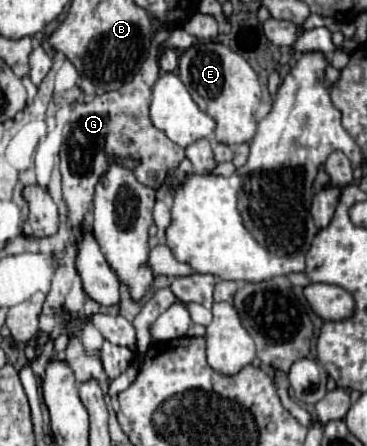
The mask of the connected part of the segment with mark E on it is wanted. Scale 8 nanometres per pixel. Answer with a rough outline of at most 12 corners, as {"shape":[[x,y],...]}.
{"shape":[[197,43],[179,77],[215,123],[215,139],[247,143],[261,87],[221,43]]}

